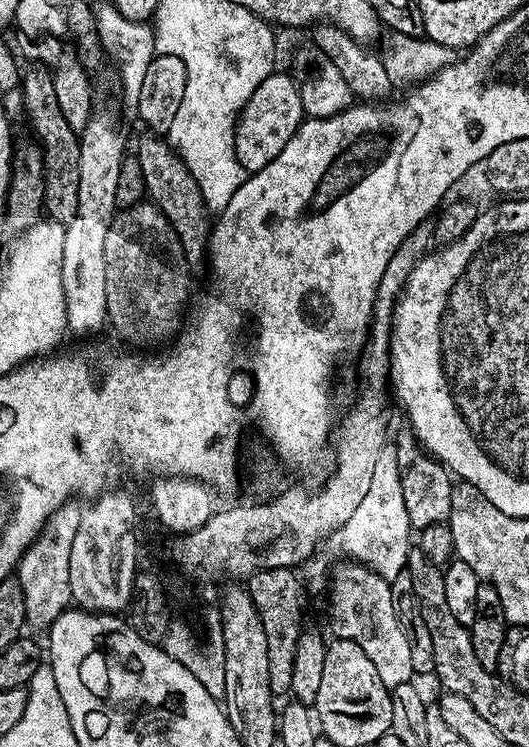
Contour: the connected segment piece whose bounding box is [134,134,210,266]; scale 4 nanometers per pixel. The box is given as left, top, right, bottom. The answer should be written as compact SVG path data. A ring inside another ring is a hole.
M145 134L140 145L134 148L134 155L142 166L142 178L147 199L159 208L163 216L168 217L173 230L178 234L180 245L184 251L184 259L189 265L204 264L206 249L210 235L210 213L204 204L202 192L182 158L171 144L165 142L159 135Z

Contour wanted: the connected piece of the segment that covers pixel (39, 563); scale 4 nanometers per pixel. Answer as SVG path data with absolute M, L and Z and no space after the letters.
M54 514L24 551L18 565L18 579L24 595L24 618L29 625L47 629L72 604L70 594L70 546L74 542L76 520L67 520L63 514Z

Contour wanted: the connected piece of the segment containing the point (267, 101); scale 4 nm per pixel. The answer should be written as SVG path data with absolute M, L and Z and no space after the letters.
M273 70L260 83L258 90L250 94L236 122L236 161L248 174L262 170L271 160L278 158L306 116L297 81L292 81L286 73L280 71Z

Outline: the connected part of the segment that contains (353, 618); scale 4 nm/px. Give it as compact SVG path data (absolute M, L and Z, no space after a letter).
M340 563L344 564L338 565L332 576L330 572L331 584L327 593L328 620L332 623L331 635L358 642L358 646L366 650L366 658L374 662L378 678L382 678L382 682L390 690L411 681L414 673L410 666L410 642L406 642L406 634L402 634L402 626L398 622L391 583L383 580L378 573L364 564Z

